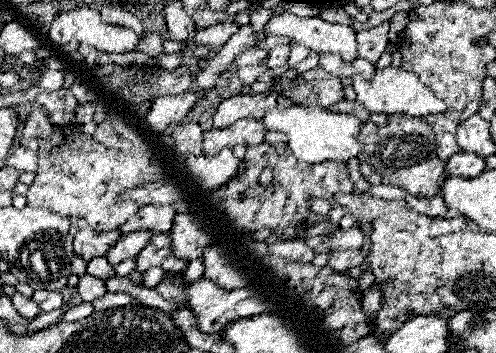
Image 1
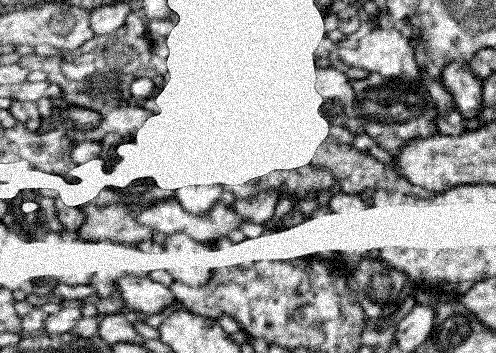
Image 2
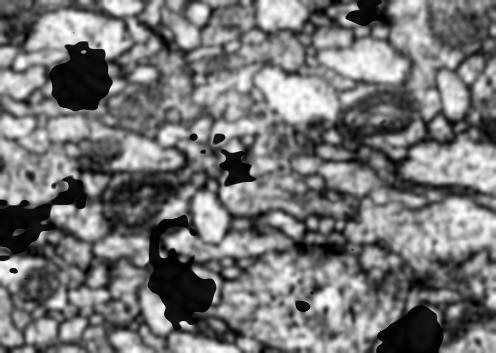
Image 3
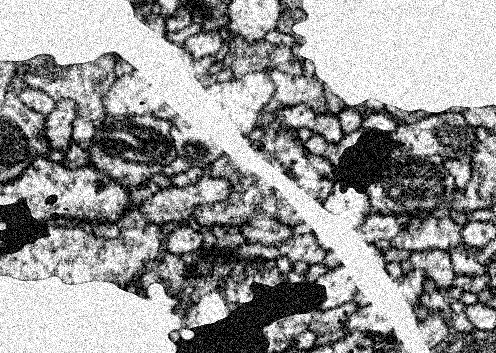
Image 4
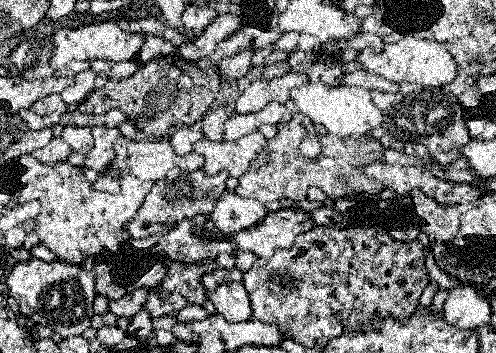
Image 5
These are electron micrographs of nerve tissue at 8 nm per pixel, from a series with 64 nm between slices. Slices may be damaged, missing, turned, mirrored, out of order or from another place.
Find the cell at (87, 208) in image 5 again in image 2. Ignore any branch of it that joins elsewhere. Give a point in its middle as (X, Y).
(22, 151)

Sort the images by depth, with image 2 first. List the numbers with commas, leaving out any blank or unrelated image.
2, 4, 3, 5, 1

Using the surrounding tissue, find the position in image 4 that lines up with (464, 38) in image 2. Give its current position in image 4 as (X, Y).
(64, 82)

